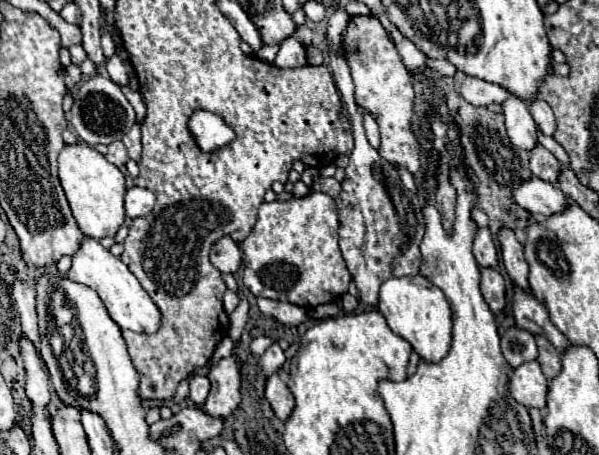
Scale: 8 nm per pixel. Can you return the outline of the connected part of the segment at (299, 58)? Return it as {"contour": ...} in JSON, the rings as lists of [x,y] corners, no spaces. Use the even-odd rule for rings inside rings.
{"contour":[[[286,38],[278,50],[278,56],[274,60],[274,64],[278,68],[296,68],[296,66],[306,66],[306,48],[294,40],[294,38]]]}

